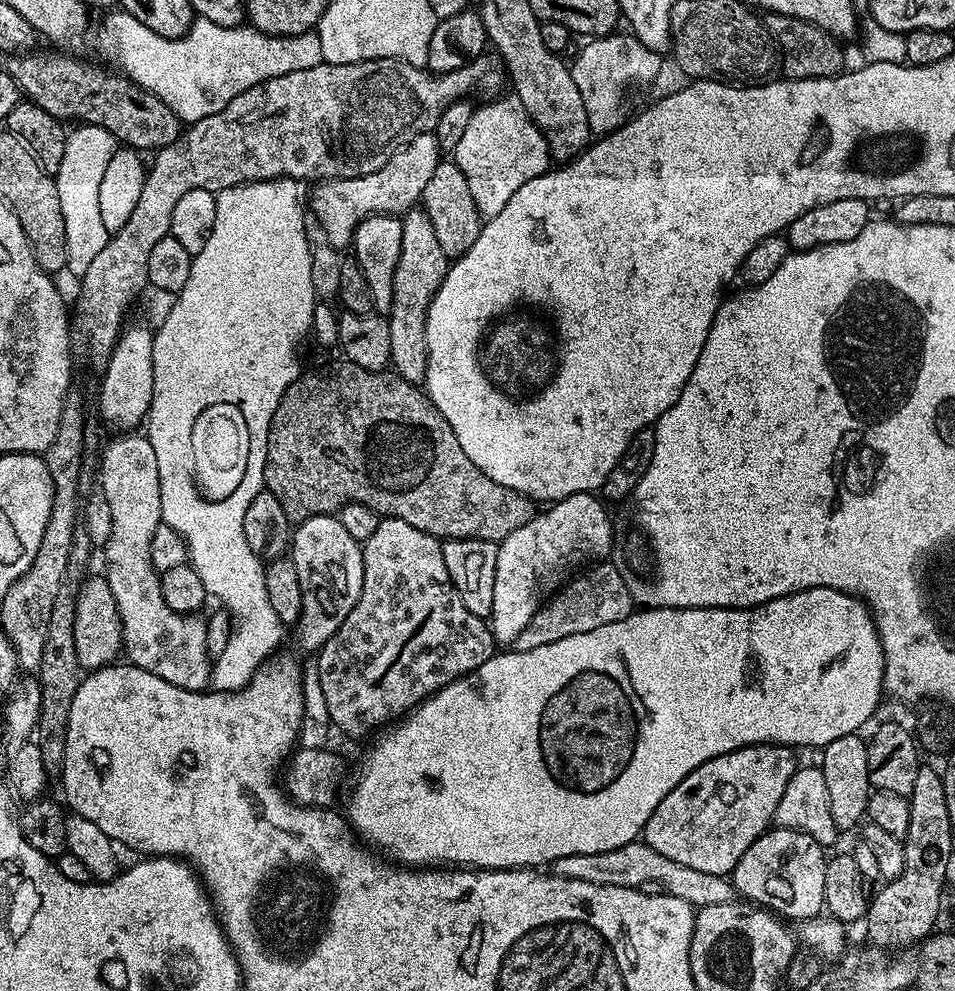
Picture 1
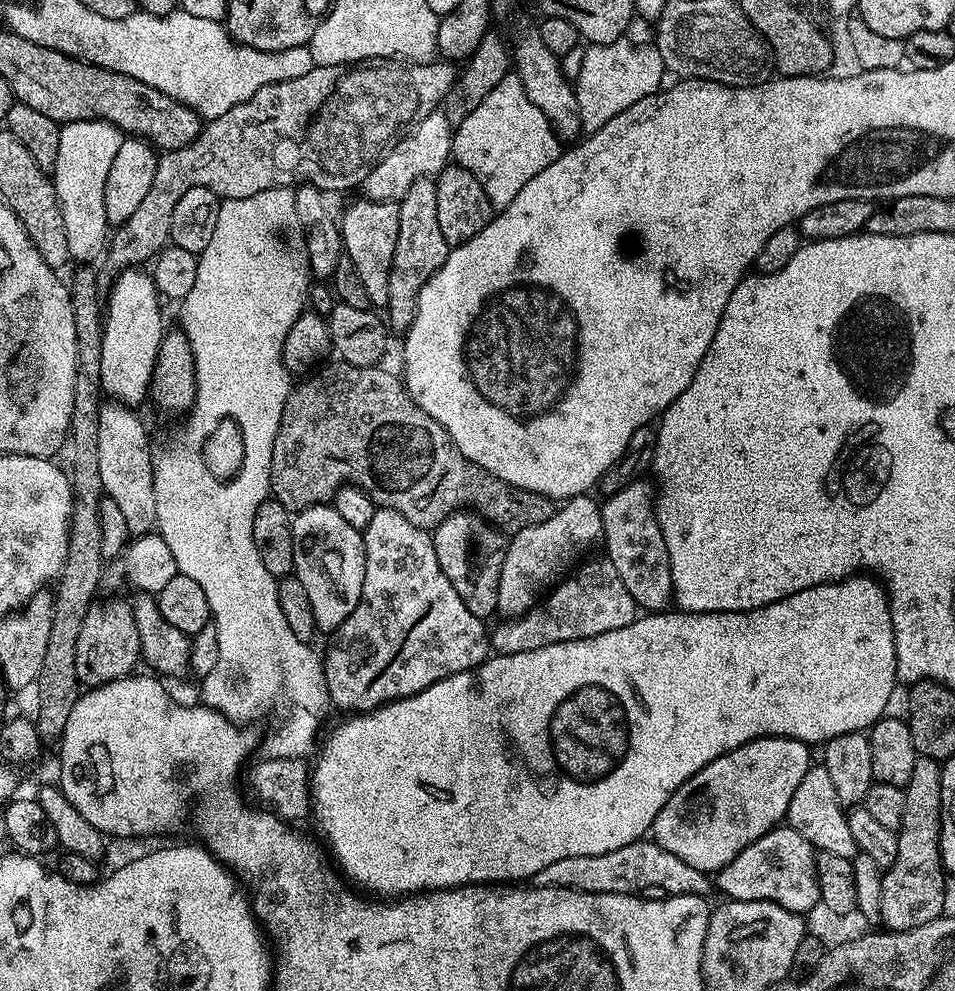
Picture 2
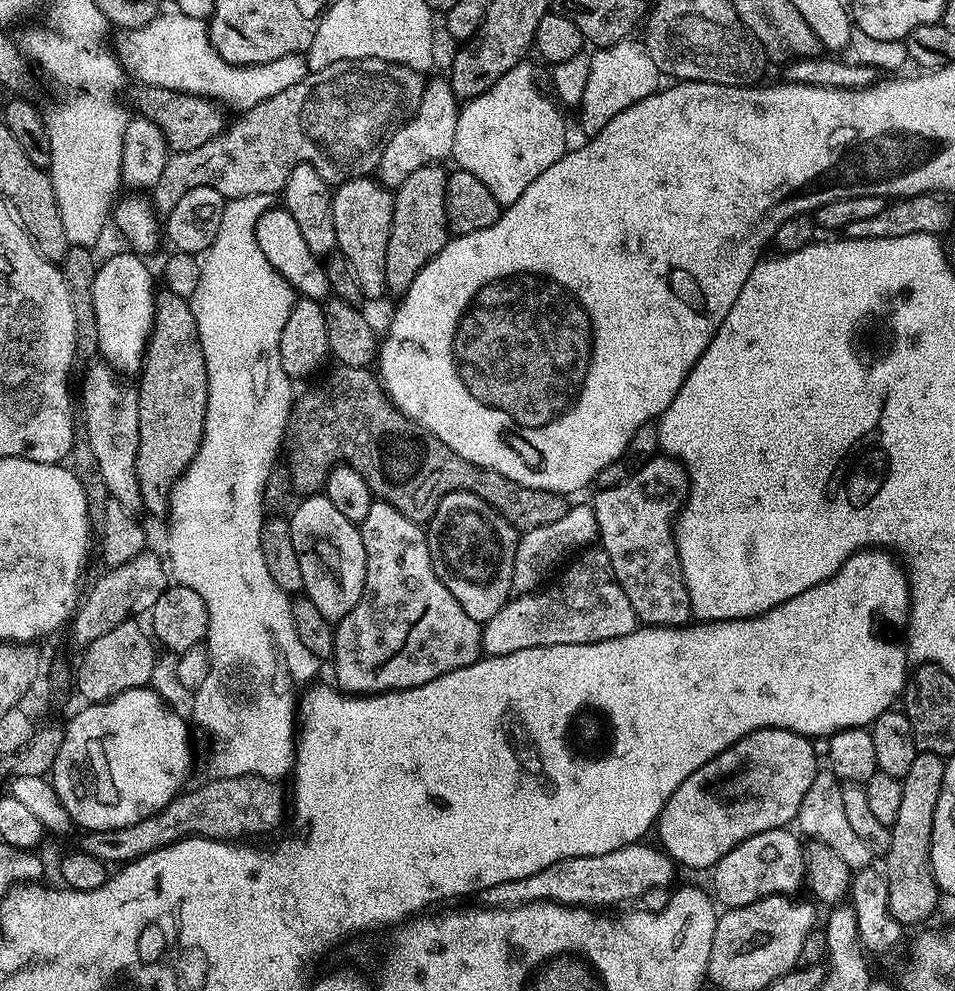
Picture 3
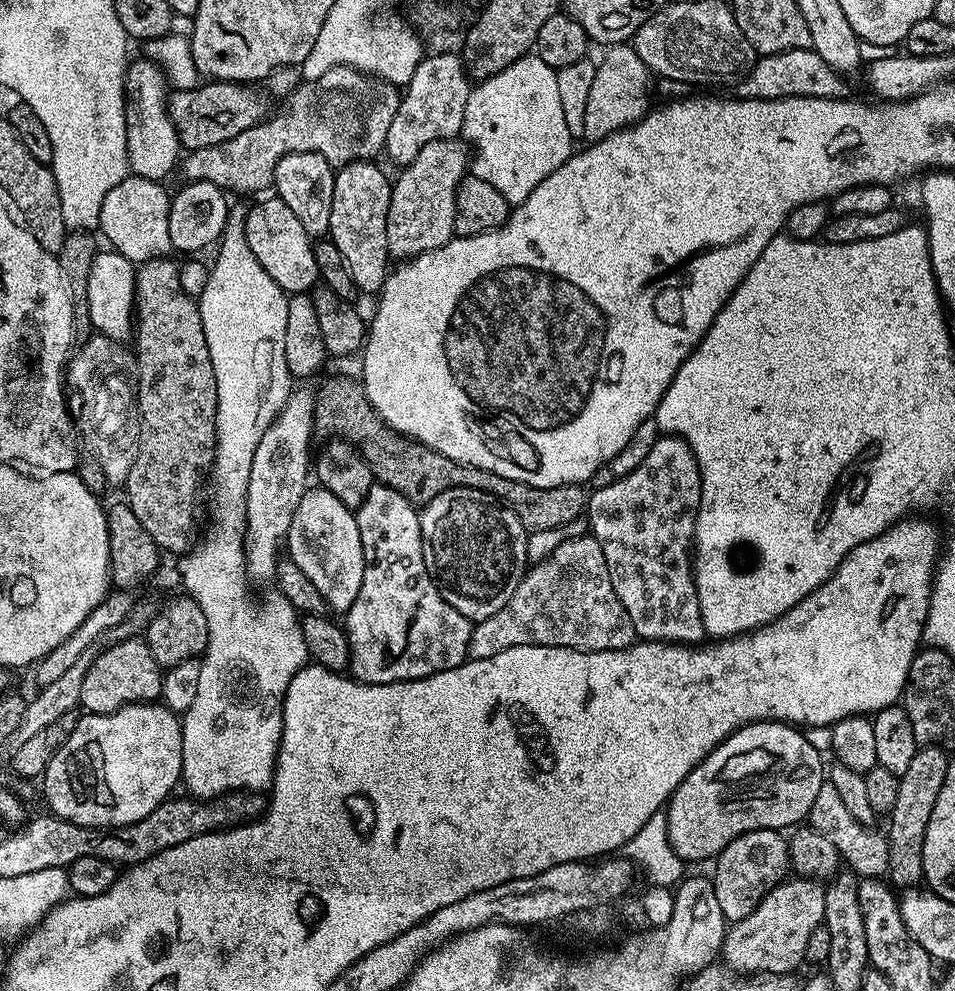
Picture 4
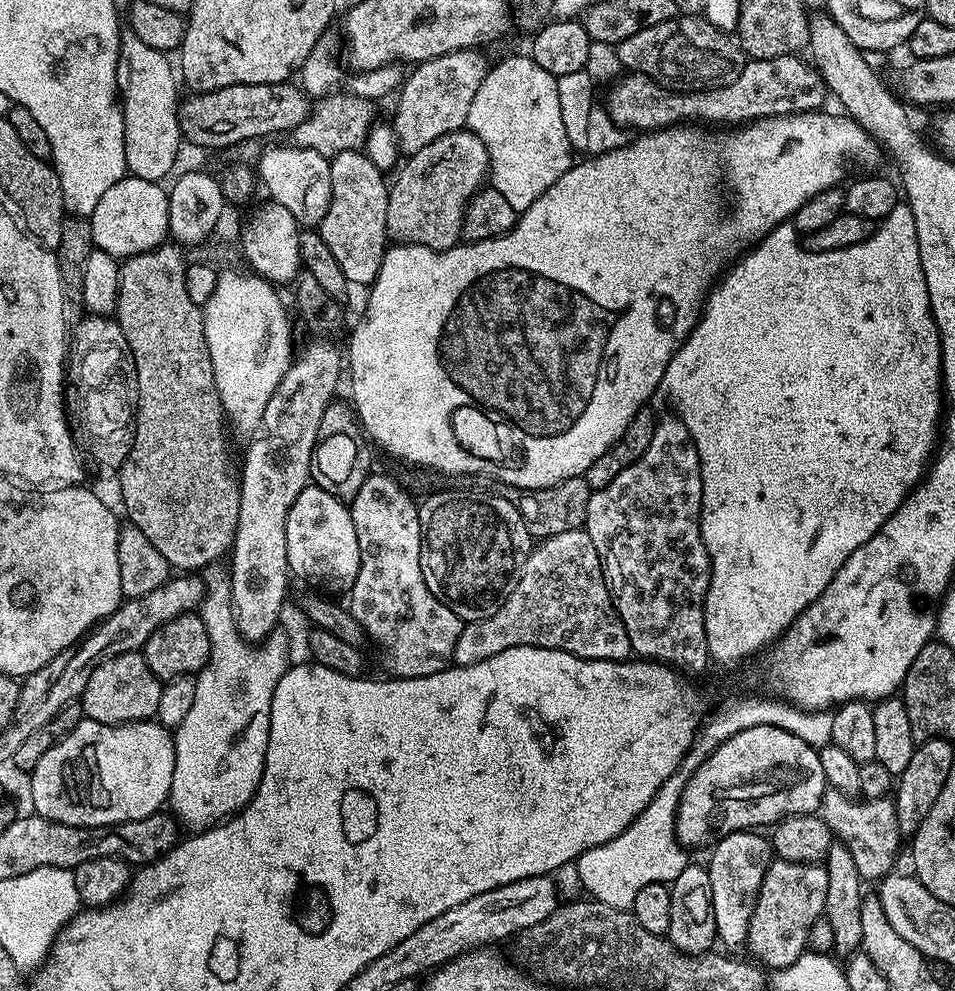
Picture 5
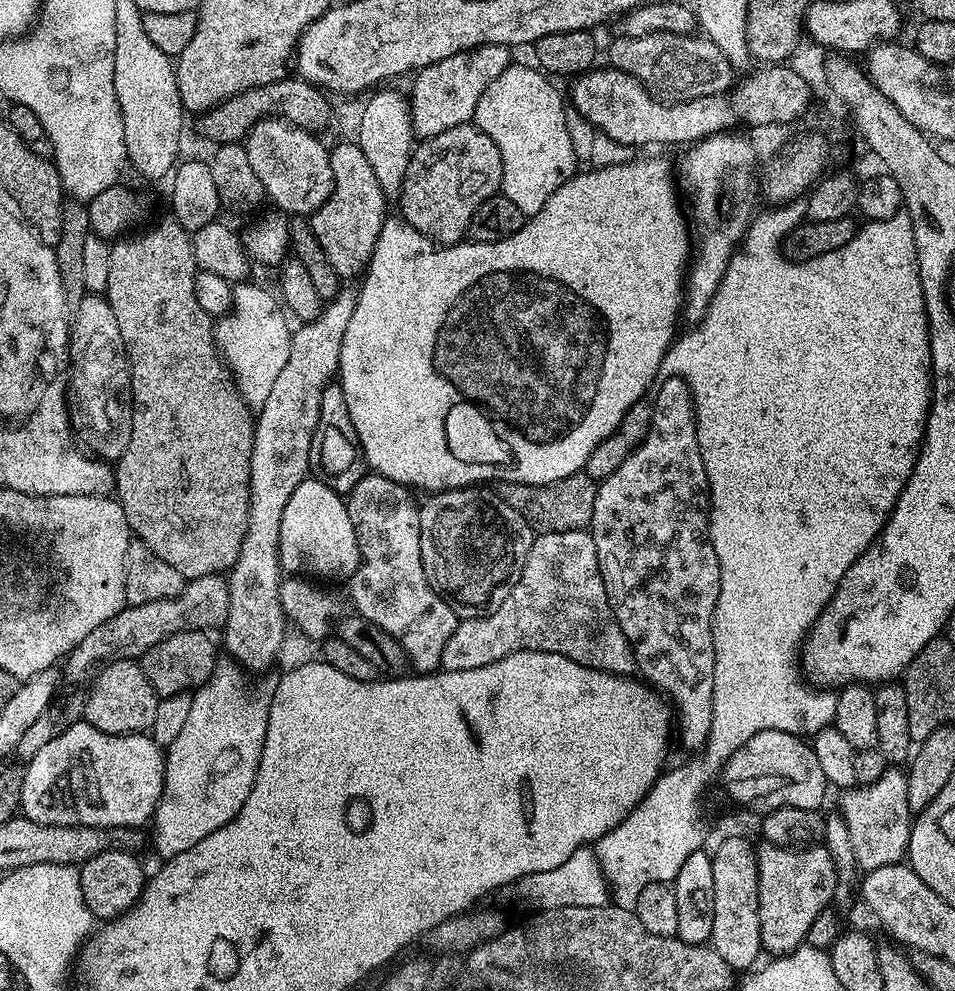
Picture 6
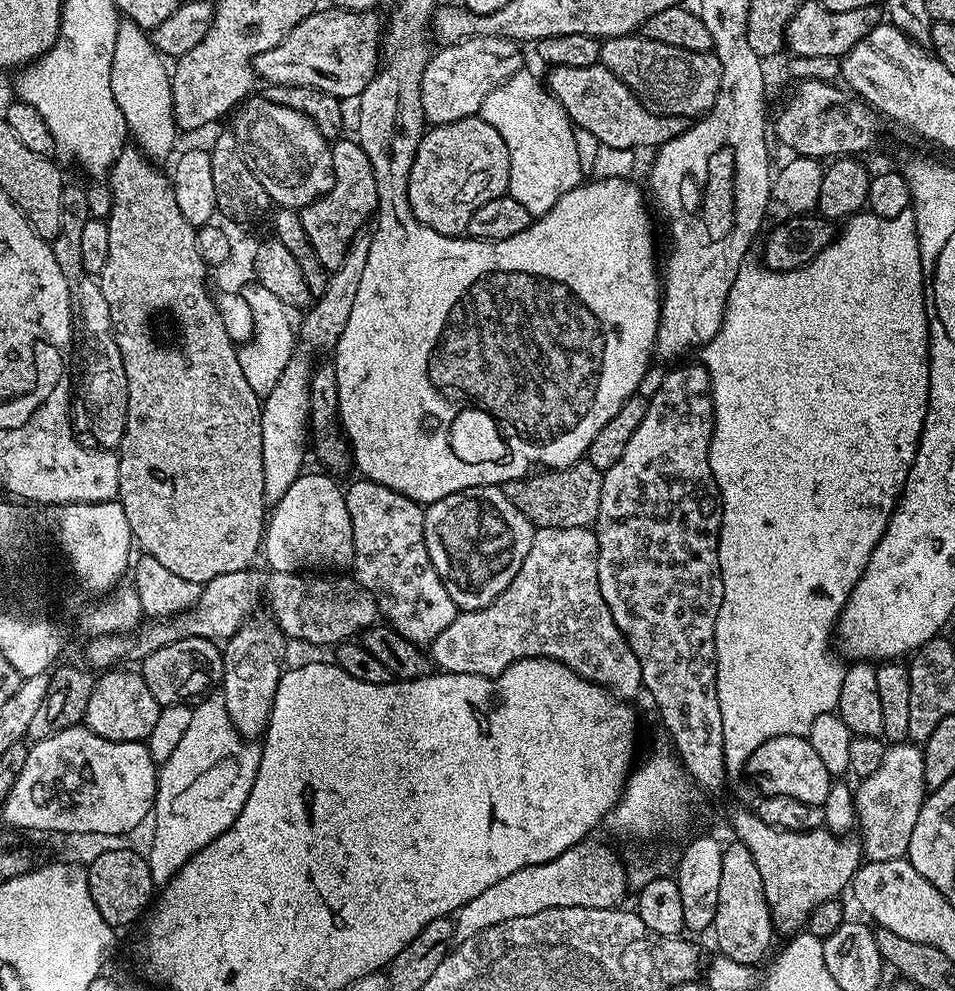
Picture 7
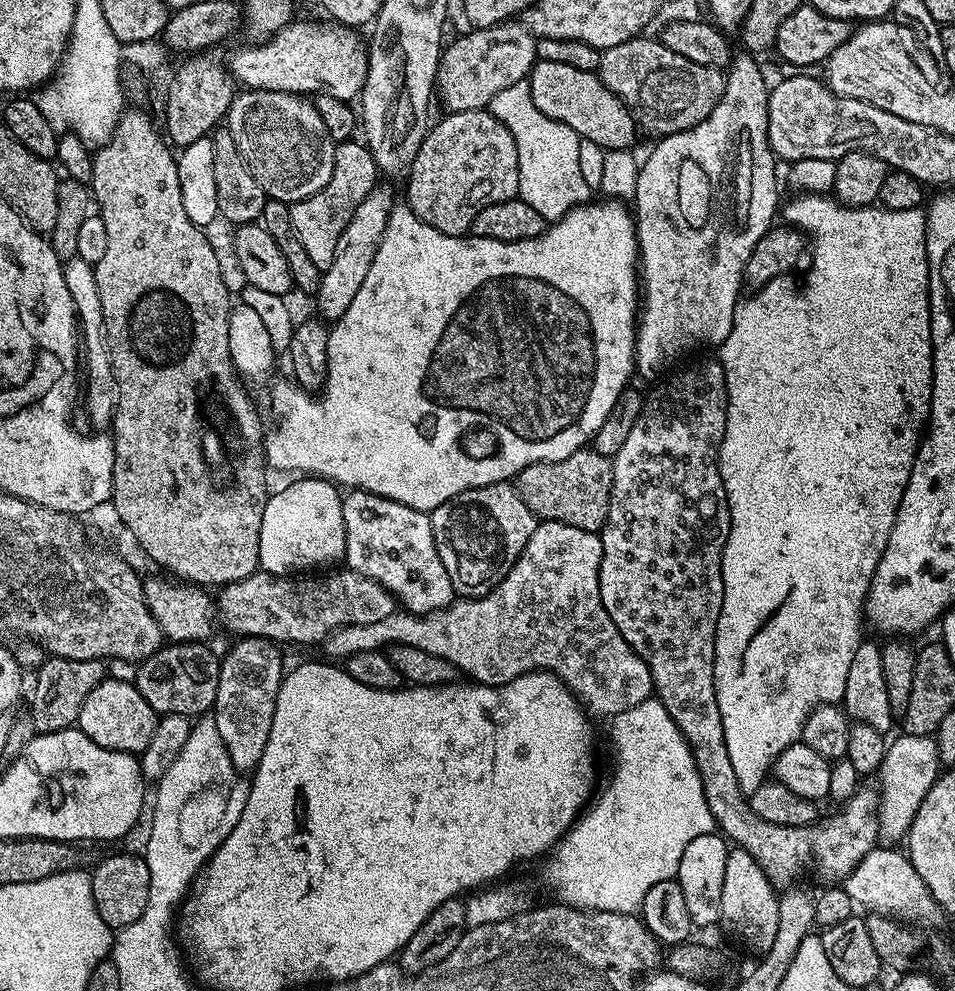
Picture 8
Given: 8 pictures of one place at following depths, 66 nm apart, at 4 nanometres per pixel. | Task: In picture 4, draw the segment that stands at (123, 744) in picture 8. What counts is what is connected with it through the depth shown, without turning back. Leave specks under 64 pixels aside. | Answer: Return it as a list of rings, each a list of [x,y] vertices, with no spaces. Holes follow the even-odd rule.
[[[133,634],[126,640],[117,640],[107,646],[109,648],[105,652],[97,651],[93,655],[90,670],[86,670],[86,678],[82,678],[79,707],[84,708],[85,713],[97,716],[117,712],[128,704],[159,701],[162,669],[154,654],[150,654],[147,639]]]

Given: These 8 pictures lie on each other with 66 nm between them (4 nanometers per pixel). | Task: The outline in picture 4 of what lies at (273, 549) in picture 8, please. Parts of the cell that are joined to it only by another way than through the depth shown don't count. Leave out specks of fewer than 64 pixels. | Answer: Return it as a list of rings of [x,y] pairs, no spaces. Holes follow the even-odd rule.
[[[319,486],[309,487],[302,494],[302,502],[298,502],[298,510],[294,510],[286,552],[310,578],[332,612],[334,610],[337,614],[343,614],[350,610],[354,598],[358,598],[364,573],[362,538],[358,534],[358,522],[353,509],[342,506],[342,502],[338,502],[330,490]]]

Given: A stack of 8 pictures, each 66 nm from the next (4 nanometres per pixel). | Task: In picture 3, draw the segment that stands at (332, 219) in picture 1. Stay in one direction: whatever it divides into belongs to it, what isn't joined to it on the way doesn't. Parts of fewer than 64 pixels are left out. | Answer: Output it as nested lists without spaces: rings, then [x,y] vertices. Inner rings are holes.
[[[429,79],[425,83],[419,108],[384,142],[384,153],[378,165],[380,183],[395,190],[402,182],[406,182],[406,178],[410,178],[410,174],[414,174],[414,170],[427,164],[444,162],[444,159],[447,161],[452,155],[454,130],[458,127],[460,109],[461,105],[447,79]]]

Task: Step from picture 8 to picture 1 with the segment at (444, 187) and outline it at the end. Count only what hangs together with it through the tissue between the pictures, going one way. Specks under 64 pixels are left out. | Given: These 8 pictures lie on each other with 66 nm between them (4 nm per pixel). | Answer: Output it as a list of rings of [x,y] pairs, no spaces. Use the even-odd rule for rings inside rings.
[[[423,207],[411,208],[402,216],[402,254],[398,256],[398,270],[394,270],[394,302],[386,313],[390,326],[391,367],[406,382],[423,385],[428,365],[426,318],[434,294],[446,278],[450,261],[434,235],[434,226]]]

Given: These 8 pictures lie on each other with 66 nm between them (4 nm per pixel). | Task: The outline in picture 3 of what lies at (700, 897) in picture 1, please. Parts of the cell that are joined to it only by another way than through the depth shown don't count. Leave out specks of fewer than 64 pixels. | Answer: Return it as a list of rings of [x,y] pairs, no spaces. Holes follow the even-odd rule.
[[[646,842],[627,844],[610,854],[575,856],[554,862],[530,878],[514,878],[514,882],[498,882],[483,893],[487,907],[492,910],[504,908],[518,909],[523,904],[533,904],[539,900],[553,900],[555,904],[570,904],[593,910],[607,909],[607,904],[624,904],[627,900],[639,901],[646,890],[668,888],[678,873],[671,856],[659,847],[650,848]]]

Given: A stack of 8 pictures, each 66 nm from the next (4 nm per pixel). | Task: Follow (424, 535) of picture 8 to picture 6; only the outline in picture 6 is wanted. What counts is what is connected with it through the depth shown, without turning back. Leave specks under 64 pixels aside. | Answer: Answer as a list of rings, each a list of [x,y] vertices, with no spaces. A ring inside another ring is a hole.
[[[366,474],[358,482],[358,486],[347,493],[350,522],[354,522],[358,538],[360,565],[356,567],[352,579],[347,581],[346,588],[356,606],[355,615],[368,619],[390,634],[402,646],[409,665],[417,673],[427,674],[441,667],[442,650],[446,648],[446,642],[450,642],[450,634],[454,634],[458,617],[454,610],[450,610],[448,603],[432,589],[424,573],[420,549],[420,509],[417,501],[412,501],[411,495],[413,493],[405,485],[375,474]]]

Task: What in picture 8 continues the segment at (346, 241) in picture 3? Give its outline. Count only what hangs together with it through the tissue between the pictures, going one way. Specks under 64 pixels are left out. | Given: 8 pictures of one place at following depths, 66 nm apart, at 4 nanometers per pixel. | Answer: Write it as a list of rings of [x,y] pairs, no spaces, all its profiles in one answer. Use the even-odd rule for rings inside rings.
[[[353,138],[337,143],[334,150],[334,174],[330,174],[330,182],[326,182],[322,190],[288,204],[294,234],[298,234],[298,242],[302,242],[314,266],[323,270],[330,266],[330,262],[334,262],[334,250],[338,250],[338,238],[342,238],[342,230],[346,230],[350,218],[354,218],[354,210],[362,206],[366,194],[370,194],[377,183],[378,169],[367,144]]]

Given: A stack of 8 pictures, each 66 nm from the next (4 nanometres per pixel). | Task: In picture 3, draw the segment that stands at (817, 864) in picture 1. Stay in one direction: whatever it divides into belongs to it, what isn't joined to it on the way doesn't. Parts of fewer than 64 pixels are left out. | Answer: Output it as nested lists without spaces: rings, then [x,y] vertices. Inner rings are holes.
[[[788,828],[759,832],[754,834],[754,838],[734,846],[734,850],[730,850],[730,854],[726,854],[711,869],[710,876],[713,888],[711,891],[721,905],[724,903],[725,909],[741,908],[762,899],[763,896],[799,893],[796,891],[803,889],[806,884],[804,844],[801,837]]]

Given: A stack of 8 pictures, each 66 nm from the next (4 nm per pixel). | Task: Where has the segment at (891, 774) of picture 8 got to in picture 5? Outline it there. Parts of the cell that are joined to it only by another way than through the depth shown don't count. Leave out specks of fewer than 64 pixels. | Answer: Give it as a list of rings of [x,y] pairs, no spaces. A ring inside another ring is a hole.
[[[828,788],[820,797],[818,815],[824,819],[826,826],[830,826],[833,837],[850,850],[862,880],[878,882],[895,869],[893,866],[900,852],[902,833],[898,826],[896,805],[891,799],[853,798]]]

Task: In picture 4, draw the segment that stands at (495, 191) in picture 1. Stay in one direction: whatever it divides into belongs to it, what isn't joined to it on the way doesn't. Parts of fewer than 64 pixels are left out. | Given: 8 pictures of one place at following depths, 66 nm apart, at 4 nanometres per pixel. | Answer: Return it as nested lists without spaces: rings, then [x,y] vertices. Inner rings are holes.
[[[529,54],[518,58],[518,62],[510,62],[506,70],[479,81],[468,93],[460,131],[474,153],[470,164],[471,175],[482,178],[482,182],[490,182],[490,186],[494,186],[494,190],[506,198],[509,206],[526,202],[542,178],[550,178],[558,166],[565,164],[574,155],[574,139],[562,114],[556,71],[546,66],[542,58]]]

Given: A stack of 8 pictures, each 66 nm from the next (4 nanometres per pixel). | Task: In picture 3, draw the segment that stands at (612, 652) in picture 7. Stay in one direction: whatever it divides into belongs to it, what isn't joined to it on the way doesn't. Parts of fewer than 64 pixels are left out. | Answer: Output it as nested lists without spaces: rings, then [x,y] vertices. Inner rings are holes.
[[[592,546],[581,551],[564,570],[549,588],[544,586],[513,595],[494,618],[483,621],[480,650],[484,656],[514,654],[518,650],[546,646],[606,642],[610,638],[622,638],[637,628],[634,606],[630,606],[626,590],[618,586],[618,578],[614,578],[610,558],[603,548]]]

